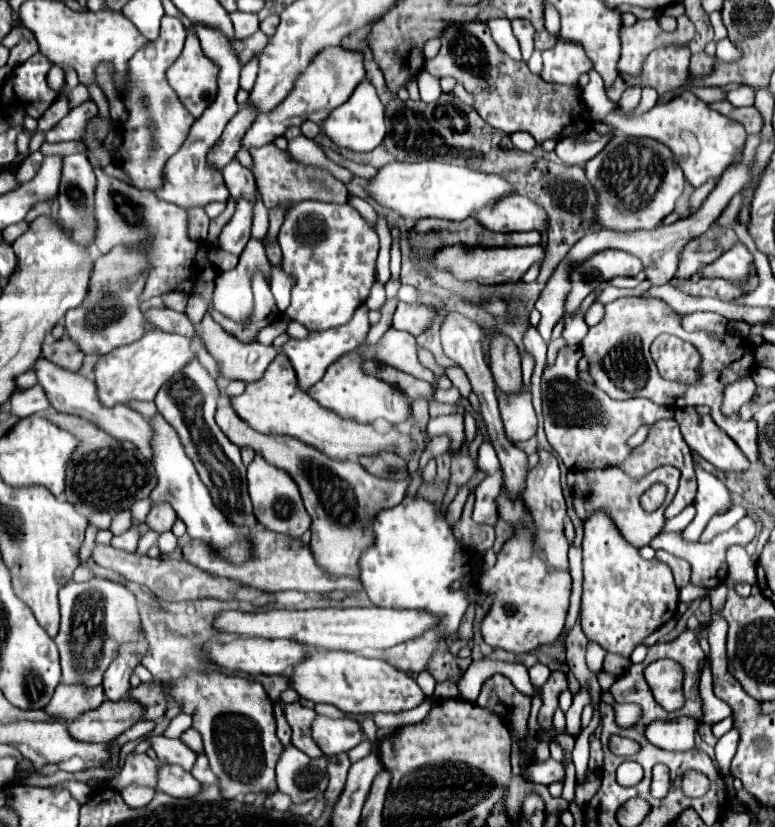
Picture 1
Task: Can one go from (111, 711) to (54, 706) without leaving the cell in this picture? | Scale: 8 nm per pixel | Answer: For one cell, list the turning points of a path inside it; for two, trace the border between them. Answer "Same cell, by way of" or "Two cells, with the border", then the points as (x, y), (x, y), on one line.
Two cells, with the border (65, 724), (73, 722), (79, 715), (88, 710), (98, 708), (98, 706), (105, 702), (105, 699)

